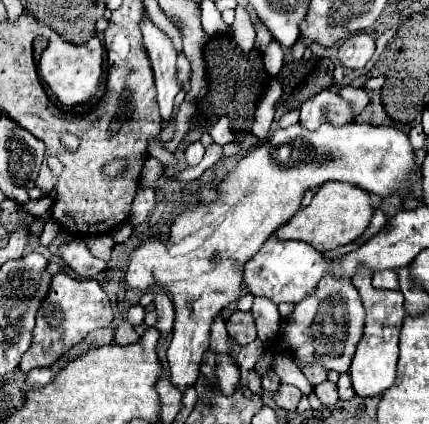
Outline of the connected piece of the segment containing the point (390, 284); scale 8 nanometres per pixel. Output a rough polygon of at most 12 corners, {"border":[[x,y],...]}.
{"border":[[393,270],[373,274],[374,288],[399,291]]}

